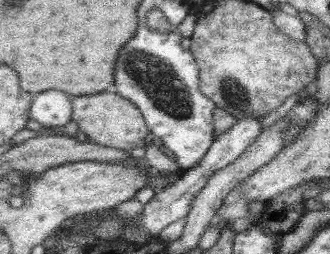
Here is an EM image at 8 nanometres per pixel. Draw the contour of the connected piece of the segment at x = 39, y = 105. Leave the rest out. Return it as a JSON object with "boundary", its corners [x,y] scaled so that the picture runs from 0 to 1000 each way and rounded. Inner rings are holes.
{"boundary":[[[185,350],[112,370],[97,413],[97,465],[139,500],[209,492],[227,461],[224,386]]]}

